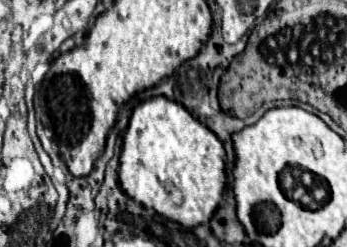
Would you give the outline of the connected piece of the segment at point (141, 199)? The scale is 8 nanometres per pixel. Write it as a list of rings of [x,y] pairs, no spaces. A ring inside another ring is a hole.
[[[163,95],[153,97],[131,113],[123,139],[119,183],[131,199],[183,227],[207,225],[227,183],[223,143],[185,107]]]

